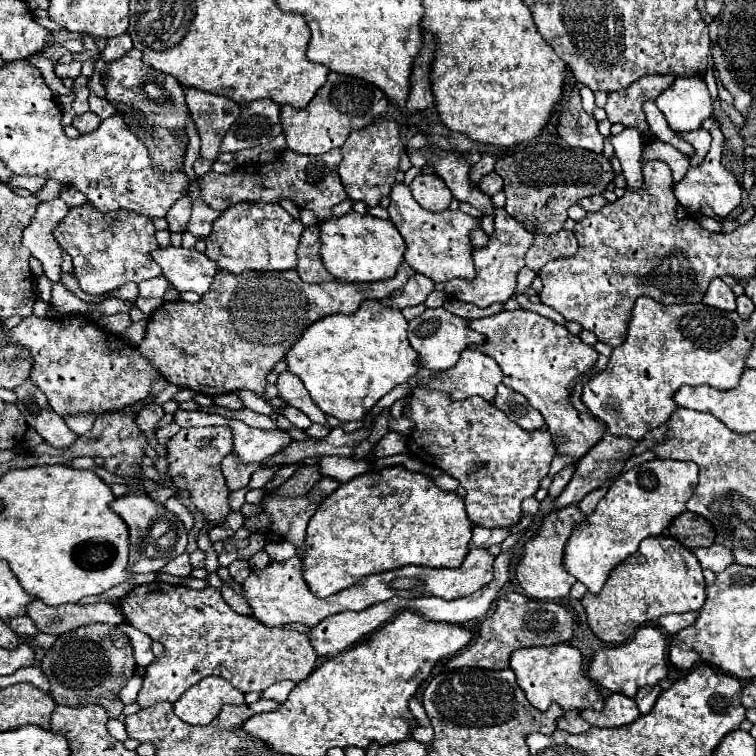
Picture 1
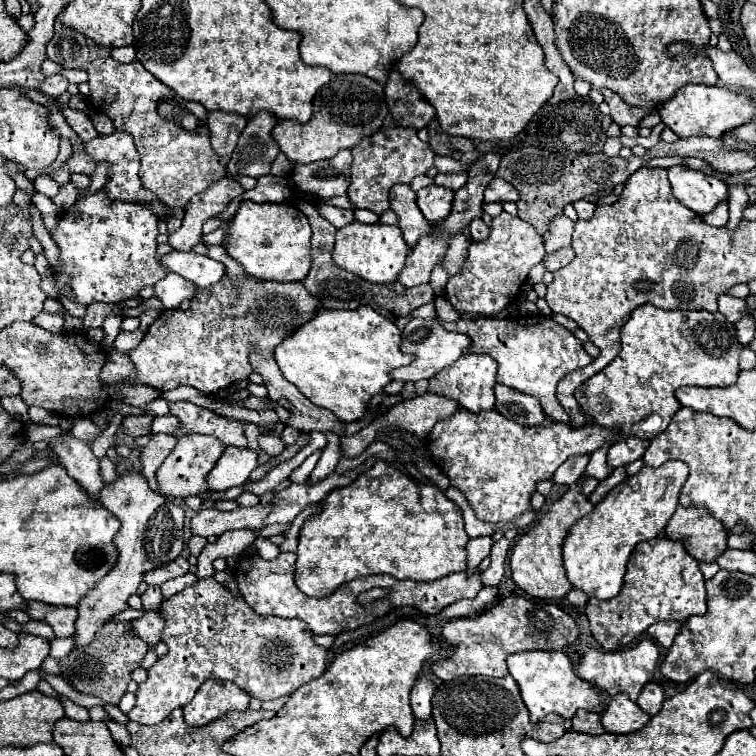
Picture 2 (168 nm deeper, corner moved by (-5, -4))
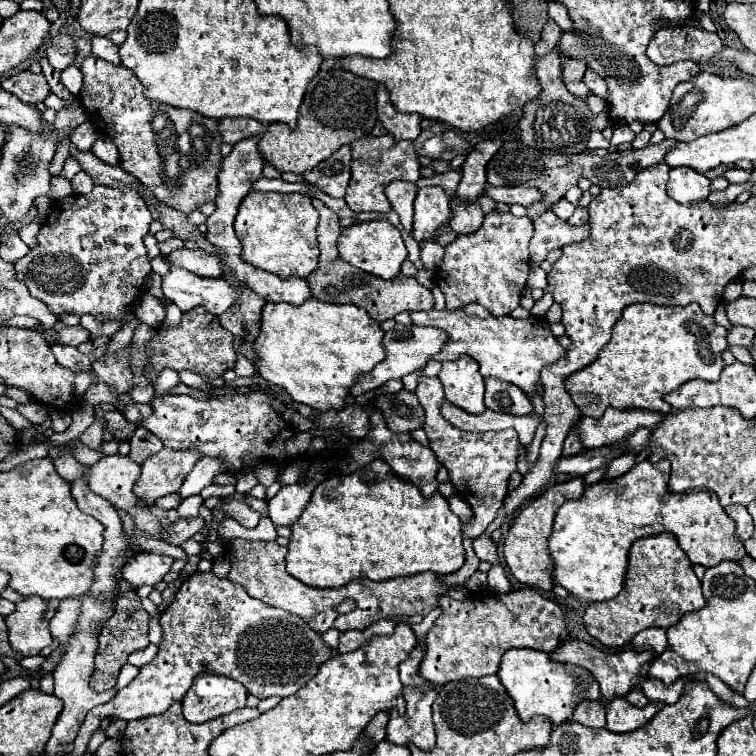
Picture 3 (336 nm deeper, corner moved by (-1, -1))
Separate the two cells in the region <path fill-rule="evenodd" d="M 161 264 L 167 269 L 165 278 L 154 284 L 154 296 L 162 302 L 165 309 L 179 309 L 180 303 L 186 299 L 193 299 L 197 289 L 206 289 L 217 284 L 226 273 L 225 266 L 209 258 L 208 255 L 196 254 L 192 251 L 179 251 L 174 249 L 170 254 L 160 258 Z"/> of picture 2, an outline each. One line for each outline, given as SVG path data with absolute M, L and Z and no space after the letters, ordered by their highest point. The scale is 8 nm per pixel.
M174 249L170 254L162 256L159 262L169 273L181 276L183 280L195 284L197 289L206 289L217 284L226 273L222 263L208 255L203 256L192 251Z
M167 272L165 278L154 284L154 296L165 309L179 309L180 303L193 299L197 292L195 284L183 280L181 276Z

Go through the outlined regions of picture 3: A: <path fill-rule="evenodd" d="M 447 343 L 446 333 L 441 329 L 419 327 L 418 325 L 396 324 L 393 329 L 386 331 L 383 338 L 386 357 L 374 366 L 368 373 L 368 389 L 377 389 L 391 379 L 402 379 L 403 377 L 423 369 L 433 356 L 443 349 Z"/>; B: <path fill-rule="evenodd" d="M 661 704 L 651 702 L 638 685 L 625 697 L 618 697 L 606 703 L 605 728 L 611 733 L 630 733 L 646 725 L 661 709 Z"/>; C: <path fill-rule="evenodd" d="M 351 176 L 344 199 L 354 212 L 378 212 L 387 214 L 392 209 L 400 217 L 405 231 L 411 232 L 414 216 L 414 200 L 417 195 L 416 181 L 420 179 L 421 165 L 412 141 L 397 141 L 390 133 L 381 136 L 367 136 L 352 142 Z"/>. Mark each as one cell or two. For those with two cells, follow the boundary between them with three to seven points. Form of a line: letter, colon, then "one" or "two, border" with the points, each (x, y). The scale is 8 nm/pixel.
A: one
B: two, border (624, 697), (632, 704), (640, 707), (651, 702)
C: two, border (415, 182), (394, 179), (384, 189), (385, 197), (391, 208)

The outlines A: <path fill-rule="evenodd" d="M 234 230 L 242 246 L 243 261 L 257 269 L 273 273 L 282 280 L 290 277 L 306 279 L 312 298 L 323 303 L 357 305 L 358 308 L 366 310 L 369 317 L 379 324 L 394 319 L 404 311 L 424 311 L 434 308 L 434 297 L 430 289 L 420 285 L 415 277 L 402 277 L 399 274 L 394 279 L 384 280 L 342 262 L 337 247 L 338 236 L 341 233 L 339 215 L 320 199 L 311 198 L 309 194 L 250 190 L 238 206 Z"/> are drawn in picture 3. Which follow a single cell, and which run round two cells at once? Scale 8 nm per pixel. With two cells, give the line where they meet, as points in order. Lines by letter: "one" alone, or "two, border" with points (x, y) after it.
A: two, border (312, 198), (311, 204), (318, 215), (316, 240), (319, 254), (317, 267), (305, 278)

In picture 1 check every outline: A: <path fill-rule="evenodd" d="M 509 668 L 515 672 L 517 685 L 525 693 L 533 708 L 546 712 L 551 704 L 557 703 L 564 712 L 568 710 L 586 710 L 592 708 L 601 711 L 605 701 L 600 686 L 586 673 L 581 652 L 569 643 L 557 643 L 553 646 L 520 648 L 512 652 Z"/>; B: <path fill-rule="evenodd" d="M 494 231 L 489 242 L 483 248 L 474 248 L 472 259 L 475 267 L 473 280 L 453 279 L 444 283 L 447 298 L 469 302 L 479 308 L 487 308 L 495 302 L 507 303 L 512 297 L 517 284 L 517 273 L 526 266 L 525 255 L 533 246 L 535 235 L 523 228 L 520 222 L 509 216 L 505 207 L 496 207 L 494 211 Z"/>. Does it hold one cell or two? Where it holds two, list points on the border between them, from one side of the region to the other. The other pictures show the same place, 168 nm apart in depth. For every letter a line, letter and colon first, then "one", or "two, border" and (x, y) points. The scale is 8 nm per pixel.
A: one
B: one

